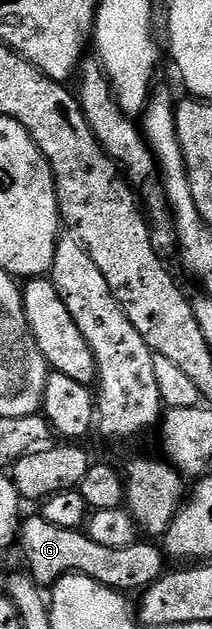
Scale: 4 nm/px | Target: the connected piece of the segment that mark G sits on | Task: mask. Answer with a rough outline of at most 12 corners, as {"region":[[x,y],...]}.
{"region":[[42,516],[20,525],[26,573],[40,588],[66,574],[142,592],[165,573],[162,549],[105,548]]}

